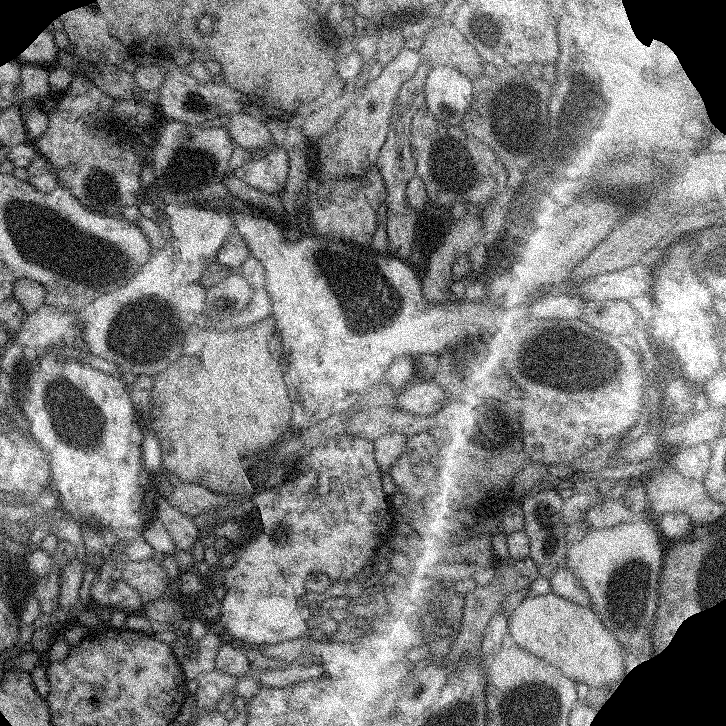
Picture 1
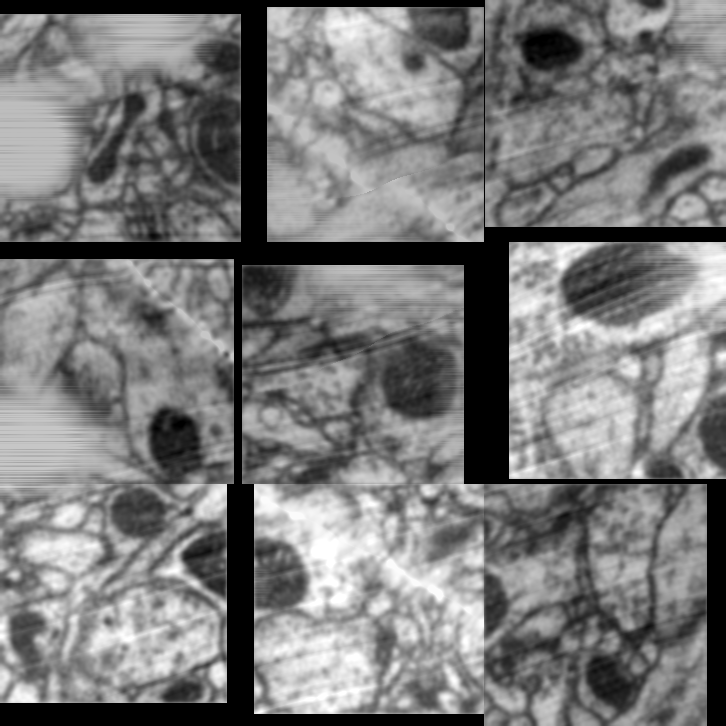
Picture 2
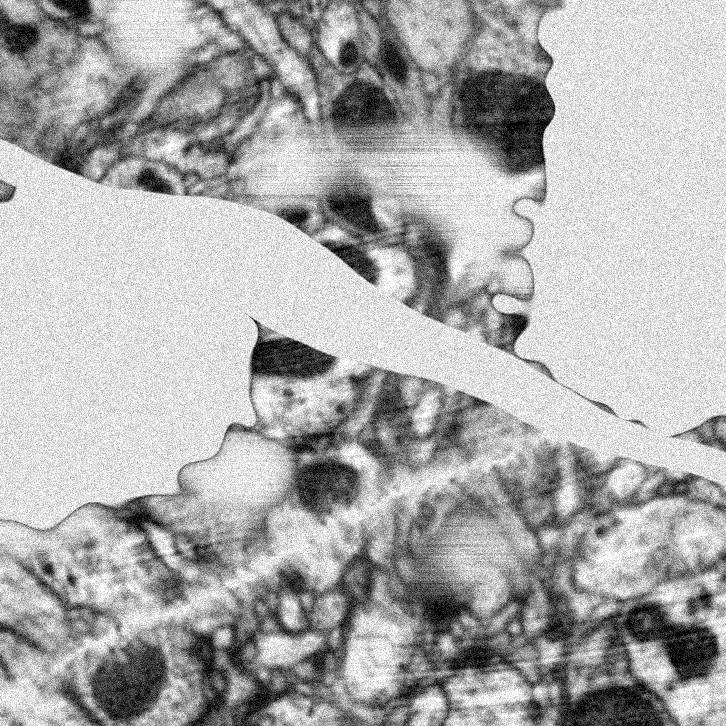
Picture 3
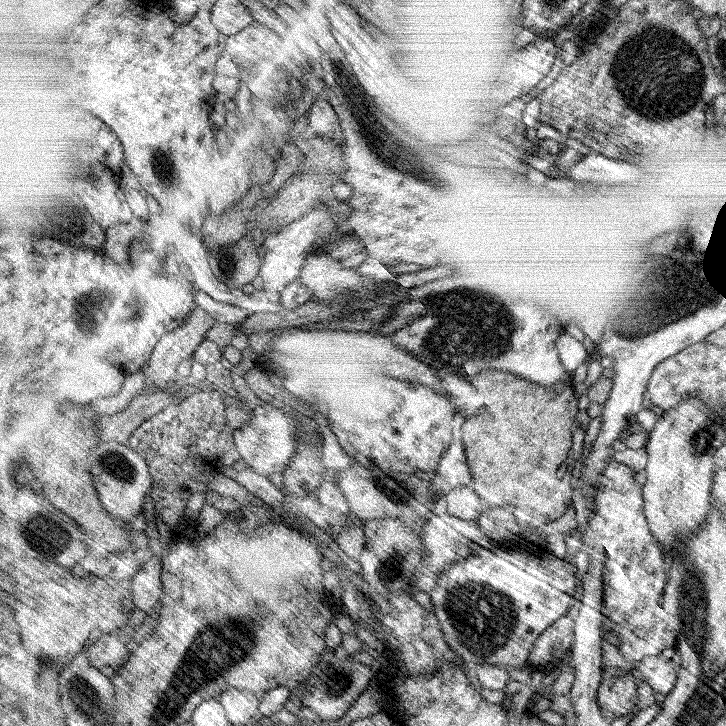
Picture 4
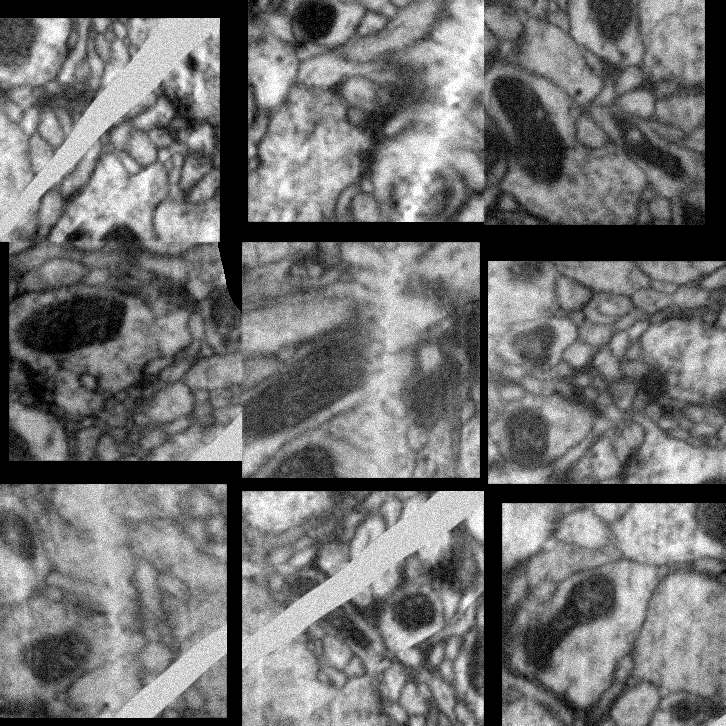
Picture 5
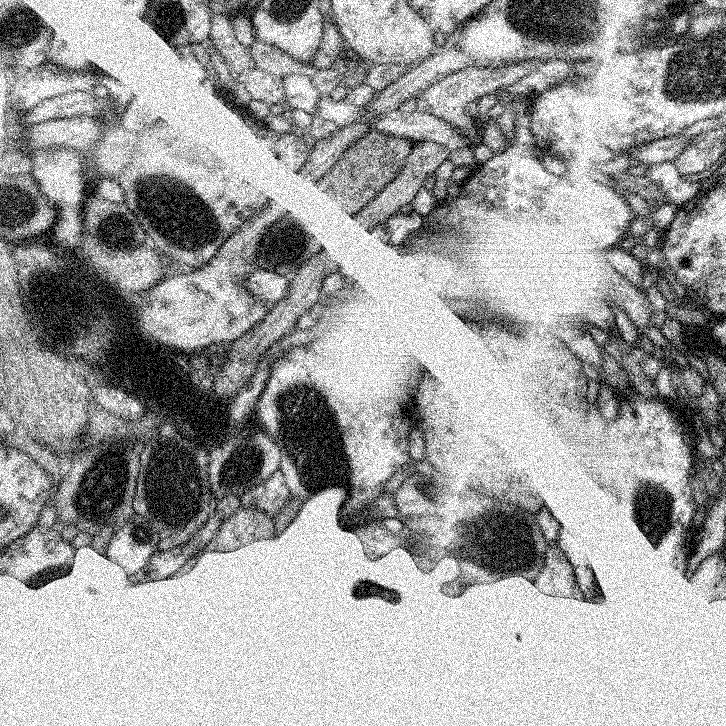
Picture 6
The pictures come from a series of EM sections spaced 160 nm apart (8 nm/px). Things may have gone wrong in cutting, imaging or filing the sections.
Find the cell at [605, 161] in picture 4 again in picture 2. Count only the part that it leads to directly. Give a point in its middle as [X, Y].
[257, 420]

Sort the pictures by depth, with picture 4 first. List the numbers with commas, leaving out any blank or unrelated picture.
4, 2, 3, 6, 1, 5

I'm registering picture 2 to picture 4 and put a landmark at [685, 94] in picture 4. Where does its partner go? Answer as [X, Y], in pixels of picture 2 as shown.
[436, 384]

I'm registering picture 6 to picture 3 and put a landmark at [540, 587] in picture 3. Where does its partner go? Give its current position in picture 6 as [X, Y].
[457, 106]

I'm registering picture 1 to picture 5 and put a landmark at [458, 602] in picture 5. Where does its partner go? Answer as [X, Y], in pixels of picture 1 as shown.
[164, 252]

